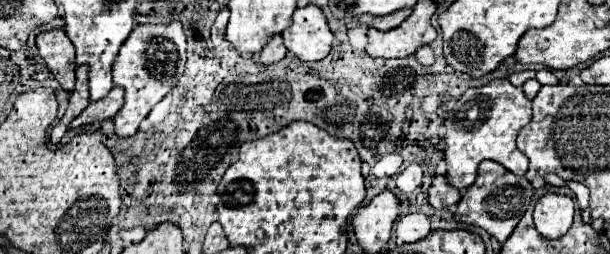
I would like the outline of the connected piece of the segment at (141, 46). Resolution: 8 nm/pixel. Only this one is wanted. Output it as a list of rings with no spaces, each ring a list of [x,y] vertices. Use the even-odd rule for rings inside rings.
[[[178,20],[174,22],[168,22],[168,24],[138,24],[130,36],[126,38],[126,42],[120,46],[120,52],[114,60],[114,68],[112,68],[112,74],[114,74],[114,84],[116,86],[122,86],[124,88],[124,106],[118,110],[118,114],[114,116],[114,126],[116,126],[116,136],[120,138],[128,138],[128,136],[134,136],[138,132],[138,126],[140,122],[148,116],[148,112],[170,92],[170,84],[168,84],[168,78],[172,76],[180,76],[184,72],[184,64],[186,64],[186,36],[184,36],[184,28]],[[156,66],[162,66],[162,78],[164,82],[154,82],[152,78],[160,78],[156,76]]]

